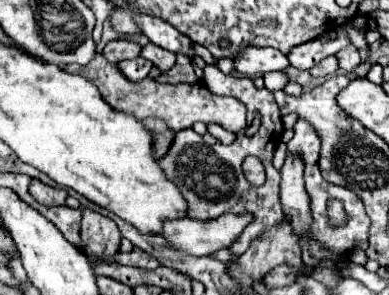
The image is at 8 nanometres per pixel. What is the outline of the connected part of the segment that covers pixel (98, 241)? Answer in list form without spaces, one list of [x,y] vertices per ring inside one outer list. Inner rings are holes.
[[[84,210],[80,238],[90,256],[112,256],[120,250],[120,230],[118,226],[92,210]]]

